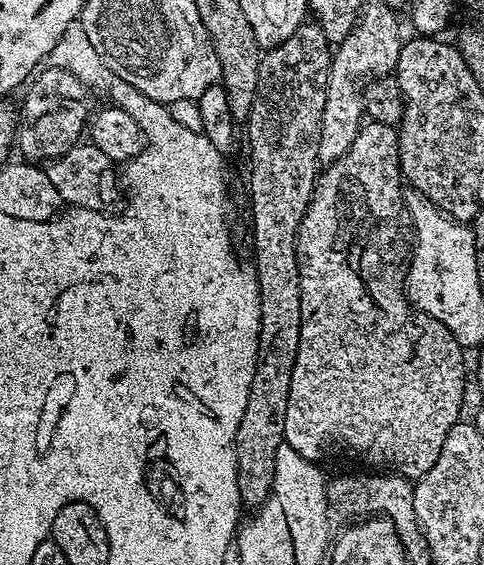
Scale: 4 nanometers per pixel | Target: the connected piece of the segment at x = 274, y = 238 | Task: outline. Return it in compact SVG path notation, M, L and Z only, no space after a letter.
M303 23L276 47L265 50L258 63L256 79L256 99L252 99L252 111L244 123L246 141L250 144L250 217L254 220L254 265L252 272L258 280L258 298L260 299L260 331L258 332L258 358L252 375L252 387L248 391L248 407L244 407L244 419L236 427L234 450L236 451L236 471L238 472L238 499L243 506L257 507L271 500L273 491L273 472L276 464L276 451L284 442L284 415L288 415L288 391L292 387L292 367L296 367L296 351L300 351L300 323L302 322L302 288L300 287L300 267L298 266L298 224L304 219L310 199L314 196L314 182L320 172L318 148L320 147L320 119L324 115L324 99L328 87L328 71L332 56L331 42L327 41L324 31L317 23Z

